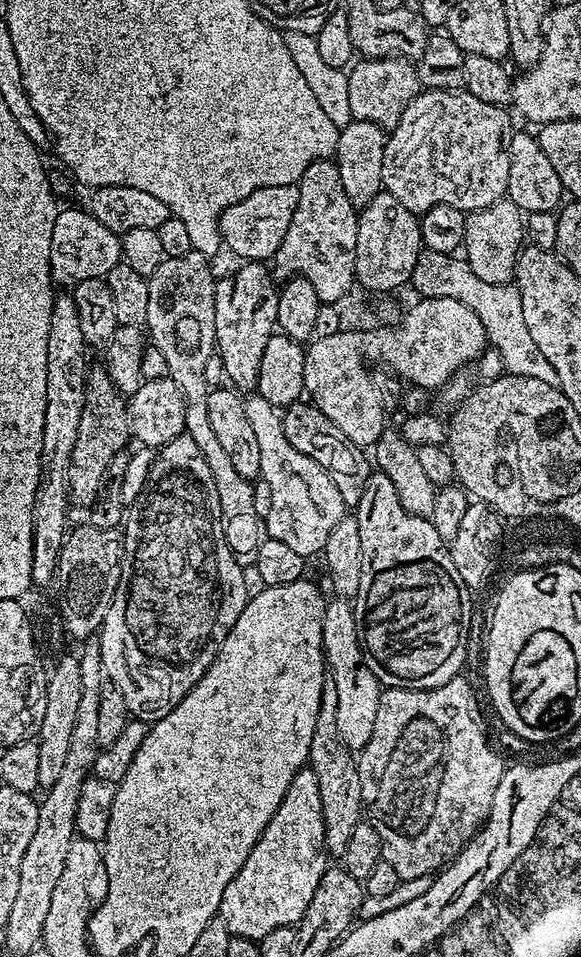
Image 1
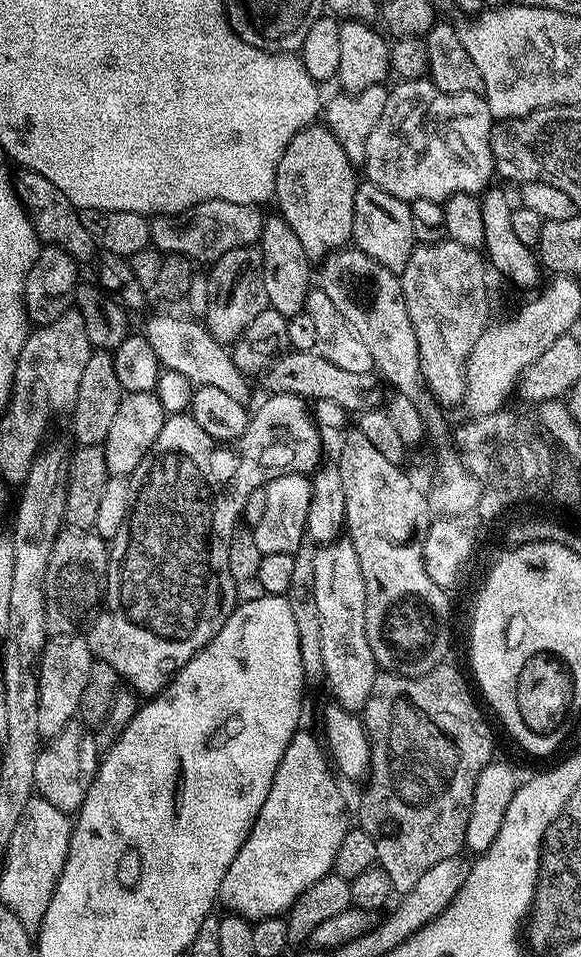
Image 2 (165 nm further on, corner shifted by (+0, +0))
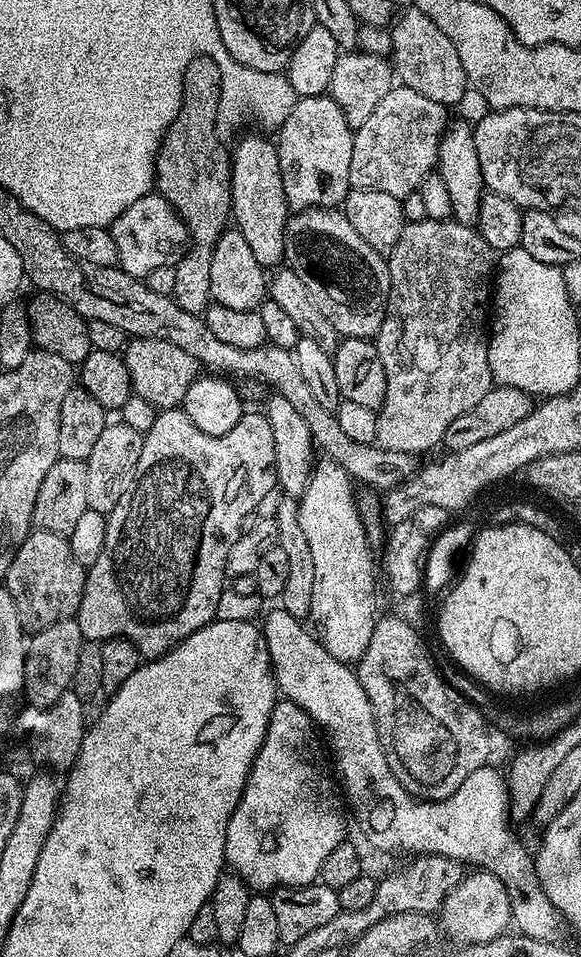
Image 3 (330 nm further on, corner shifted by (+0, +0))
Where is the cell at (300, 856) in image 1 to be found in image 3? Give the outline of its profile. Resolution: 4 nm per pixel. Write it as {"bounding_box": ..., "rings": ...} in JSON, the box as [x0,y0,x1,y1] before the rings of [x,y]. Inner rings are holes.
{"bounding_box":[224,698,346,894],"rings":[[[283,698],[277,699],[270,714],[268,733],[252,763],[244,793],[230,818],[230,826],[226,828],[224,859],[227,867],[235,872],[249,889],[257,893],[264,894],[269,890],[313,883],[319,877],[322,862],[326,862],[326,857],[332,853],[334,846],[345,843],[346,808],[334,783],[329,761],[328,764],[324,761],[319,739],[321,740],[321,737],[316,725],[306,714],[306,710],[302,710],[302,706]]]}

